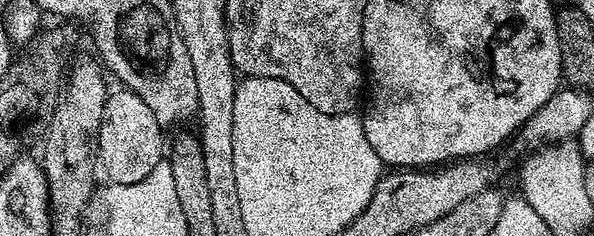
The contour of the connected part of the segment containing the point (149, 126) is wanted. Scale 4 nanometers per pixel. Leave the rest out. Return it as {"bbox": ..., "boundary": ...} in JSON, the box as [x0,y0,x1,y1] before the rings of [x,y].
{"bbox":[97,88,163,186],"boundary":[[[127,88],[111,91],[104,102],[102,124],[99,126],[99,152],[97,154],[101,171],[108,176],[107,181],[111,185],[129,186],[144,180],[146,176],[152,174],[154,168],[163,159],[162,154],[162,133],[163,127],[136,93]]]}

